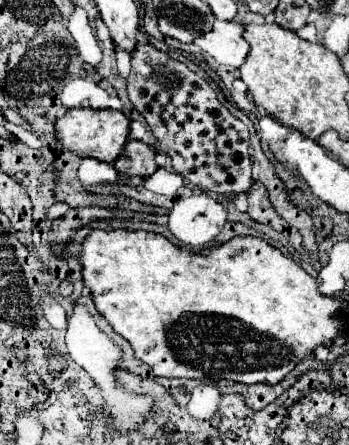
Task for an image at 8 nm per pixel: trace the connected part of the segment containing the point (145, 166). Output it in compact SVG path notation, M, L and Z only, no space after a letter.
M128 141L124 147L124 153L114 163L114 169L118 173L124 173L128 177L150 177L158 165L154 161L154 149L142 141Z

